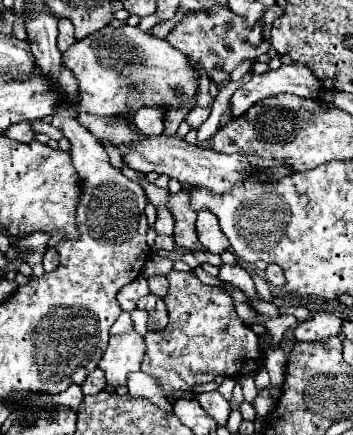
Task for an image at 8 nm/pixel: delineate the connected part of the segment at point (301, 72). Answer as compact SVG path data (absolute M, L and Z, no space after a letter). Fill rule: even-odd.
M299 64L281 66L279 70L269 70L265 74L253 74L251 80L241 84L231 96L231 114L241 116L255 102L267 96L275 96L279 92L317 98L321 88L323 86L317 82L317 78L305 66L299 66Z

